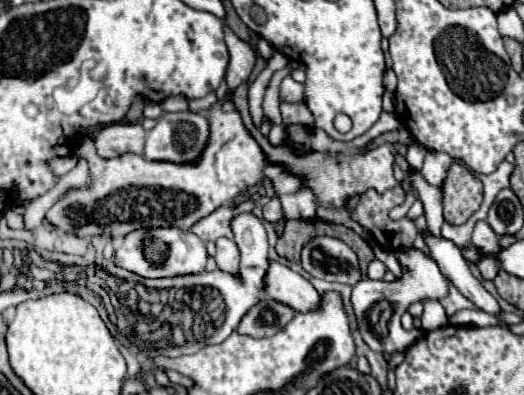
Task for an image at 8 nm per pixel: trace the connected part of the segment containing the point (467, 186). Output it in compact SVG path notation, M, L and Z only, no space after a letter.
M459 163L451 165L447 179L443 183L443 193L445 193L443 199L445 221L455 225L465 223L483 201L479 177Z

